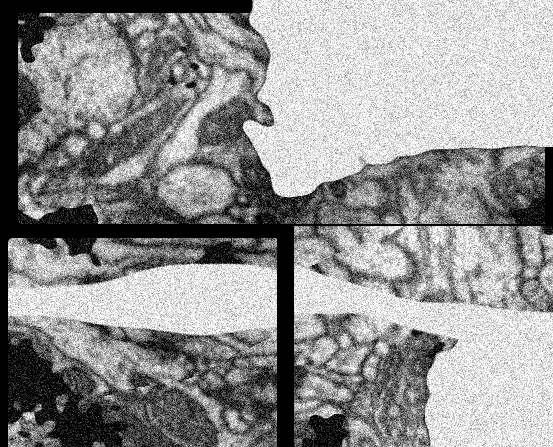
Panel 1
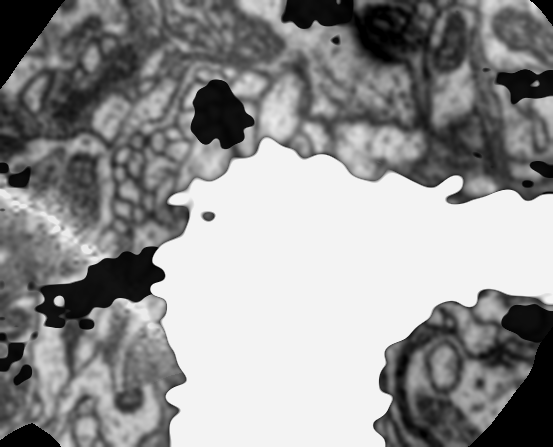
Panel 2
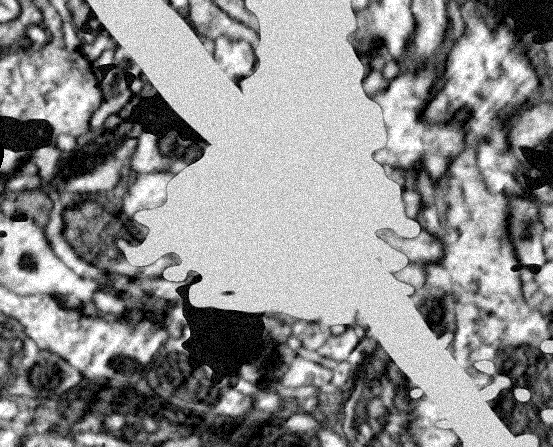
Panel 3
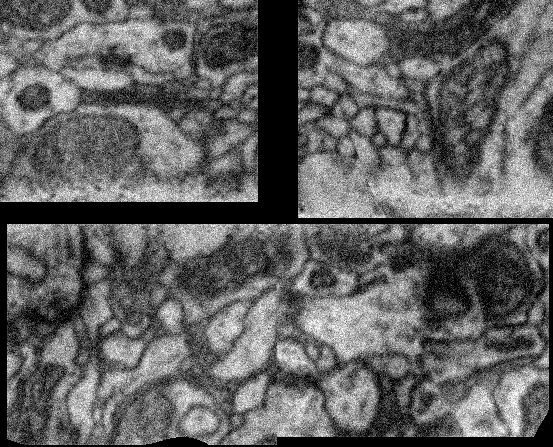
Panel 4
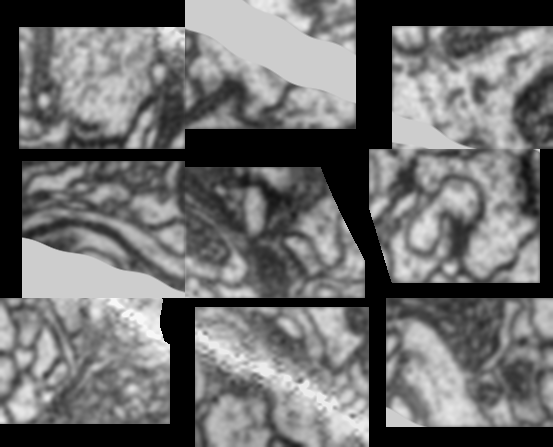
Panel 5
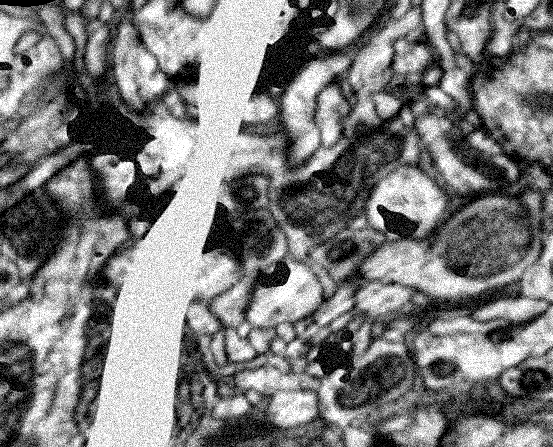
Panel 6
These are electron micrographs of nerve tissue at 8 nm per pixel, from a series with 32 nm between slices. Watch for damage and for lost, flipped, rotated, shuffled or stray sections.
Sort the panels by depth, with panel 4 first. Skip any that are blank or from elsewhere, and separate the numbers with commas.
4, 6, 2, 5, 3, 1

